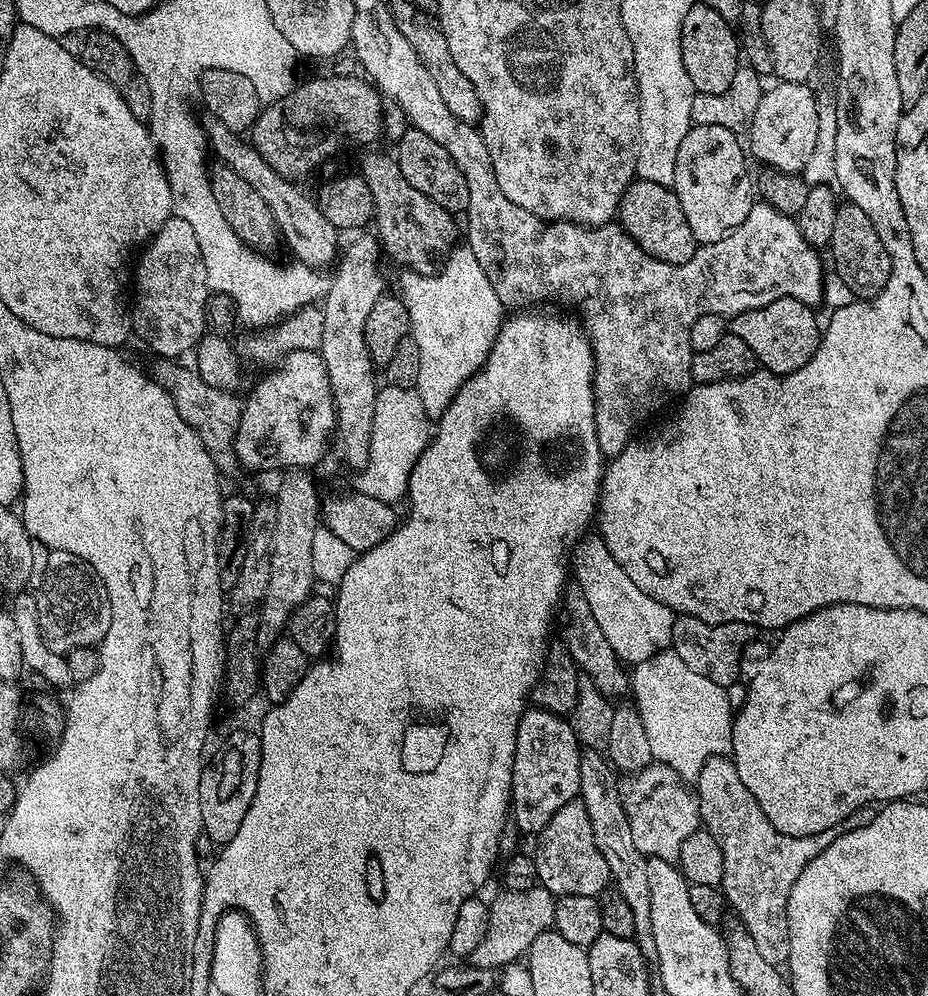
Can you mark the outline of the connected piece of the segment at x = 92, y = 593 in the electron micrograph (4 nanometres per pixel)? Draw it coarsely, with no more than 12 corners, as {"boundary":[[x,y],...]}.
{"boundary":[[52,550],[36,596],[50,650],[99,645],[112,611],[82,558]]}

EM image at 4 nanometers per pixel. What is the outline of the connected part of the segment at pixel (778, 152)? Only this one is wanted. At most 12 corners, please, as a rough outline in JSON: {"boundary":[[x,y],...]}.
{"boundary":[[776,82],[750,125],[753,157],[800,174],[818,139],[815,91]]}

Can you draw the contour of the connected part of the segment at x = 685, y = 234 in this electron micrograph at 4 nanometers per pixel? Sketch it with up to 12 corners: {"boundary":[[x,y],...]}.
{"boundary":[[633,179],[618,223],[646,254],[685,264],[698,247],[667,184]]}

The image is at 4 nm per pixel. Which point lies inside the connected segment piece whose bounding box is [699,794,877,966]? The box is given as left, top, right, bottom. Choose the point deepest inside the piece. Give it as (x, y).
(761, 864)

